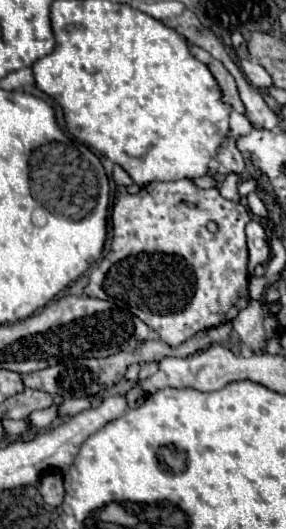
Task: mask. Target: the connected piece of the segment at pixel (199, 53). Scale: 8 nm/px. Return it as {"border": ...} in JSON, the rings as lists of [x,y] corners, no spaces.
{"border":[[[192,46],[192,54],[194,54],[200,62],[204,62],[204,64],[210,68],[210,72],[214,74],[214,78],[218,80],[218,84],[220,84],[220,88],[222,88],[222,94],[224,94],[222,100],[228,102],[228,104],[232,104],[232,108],[234,108],[236,112],[244,114],[244,104],[242,104],[242,100],[240,100],[240,96],[238,96],[236,82],[234,82],[232,74],[222,66],[222,62],[216,60],[216,58],[212,58],[206,50],[202,50],[202,48],[198,48],[198,46]]]}

